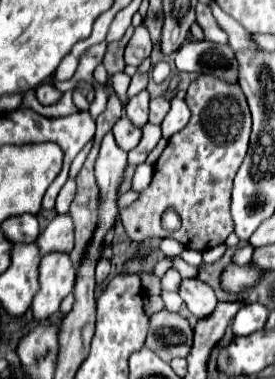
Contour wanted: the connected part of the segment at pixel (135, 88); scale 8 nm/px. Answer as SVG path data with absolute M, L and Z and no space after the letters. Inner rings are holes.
M136 73L134 75L133 82L130 84L128 88L128 98L131 98L134 96L134 95L130 95L130 90L132 90L132 92L138 93L146 89L147 84L148 84L148 74L147 73Z

